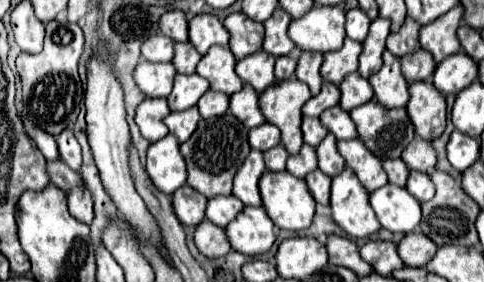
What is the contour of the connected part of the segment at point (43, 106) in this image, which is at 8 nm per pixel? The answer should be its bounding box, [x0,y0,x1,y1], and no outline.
[17,20,83,134]

